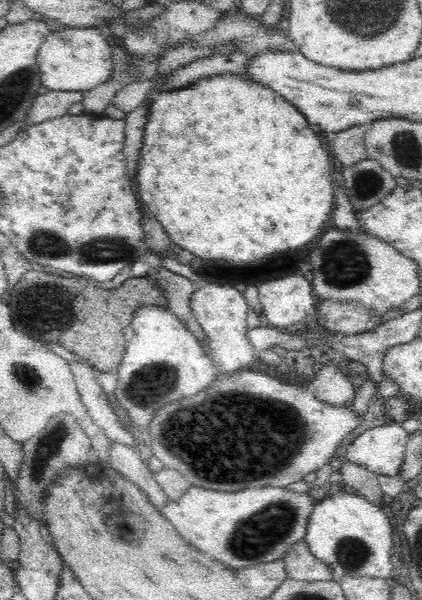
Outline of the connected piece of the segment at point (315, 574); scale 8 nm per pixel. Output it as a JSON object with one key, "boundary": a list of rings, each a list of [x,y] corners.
{"boundary":[[[304,539],[293,544],[282,560],[285,563],[288,578],[293,580],[317,582],[331,581],[333,578],[331,567],[311,553]]]}

